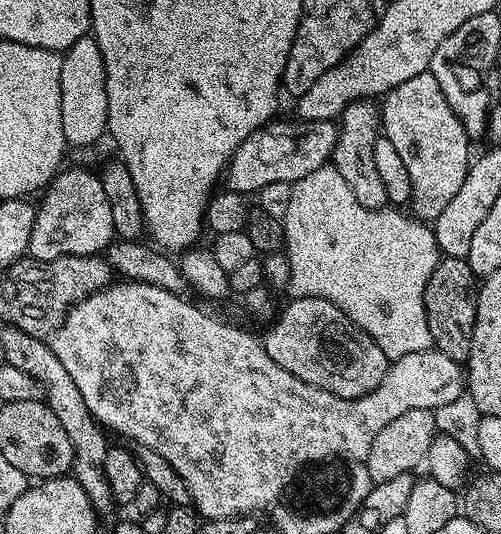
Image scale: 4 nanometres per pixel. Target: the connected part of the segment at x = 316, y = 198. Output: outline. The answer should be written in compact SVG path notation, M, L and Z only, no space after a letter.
M333 164L309 172L309 176L292 185L289 208L281 221L283 246L289 262L285 290L291 298L324 298L337 304L337 308L349 316L354 326L364 330L389 360L409 352L432 349L423 307L427 270L433 272L431 262L413 262L413 246L401 246L401 240L377 240L377 218L367 216L367 210L357 204L357 196L349 192L349 184L345 184Z

